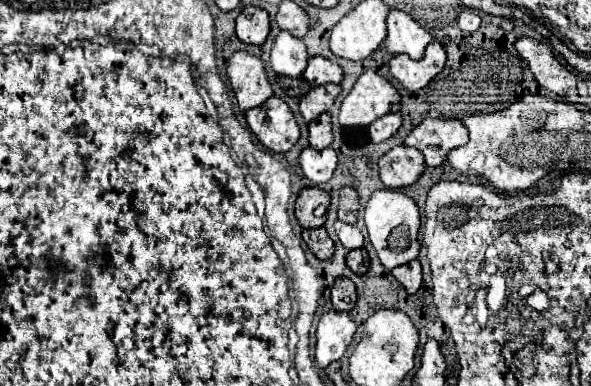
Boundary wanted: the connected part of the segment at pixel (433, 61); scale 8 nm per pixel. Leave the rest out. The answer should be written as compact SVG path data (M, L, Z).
M432 41L426 47L426 55L422 61L412 61L408 55L396 55L390 59L390 73L408 89L418 91L424 89L446 63L446 51L442 43Z

